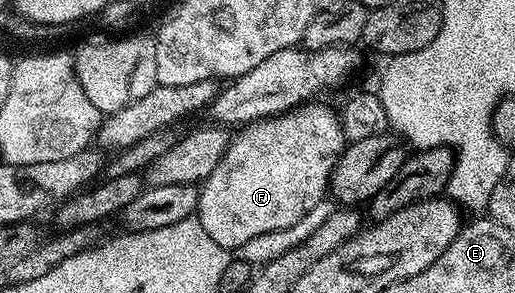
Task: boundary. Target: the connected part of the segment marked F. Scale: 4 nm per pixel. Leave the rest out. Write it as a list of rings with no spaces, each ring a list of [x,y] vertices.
[[[300,105],[285,114],[252,122],[243,129],[237,130],[235,132],[237,135],[233,134],[231,136],[222,161],[218,161],[218,165],[214,165],[214,173],[210,173],[210,177],[206,177],[199,188],[200,199],[196,202],[196,215],[202,225],[202,229],[206,229],[206,233],[210,233],[210,237],[214,237],[214,241],[218,241],[218,245],[229,249],[237,249],[246,245],[251,239],[261,237],[264,233],[274,233],[275,230],[290,229],[300,217],[305,217],[306,213],[309,213],[314,205],[317,205],[318,202],[325,199],[329,194],[332,171],[336,167],[336,161],[340,158],[340,154],[346,146],[344,131],[340,128],[340,116],[335,110],[331,111],[328,107],[308,106],[312,105]]]

